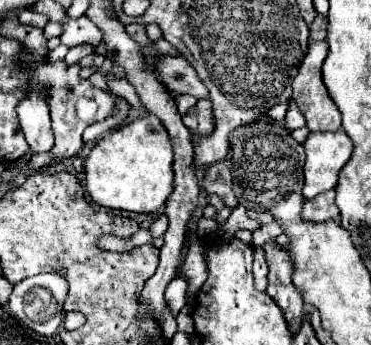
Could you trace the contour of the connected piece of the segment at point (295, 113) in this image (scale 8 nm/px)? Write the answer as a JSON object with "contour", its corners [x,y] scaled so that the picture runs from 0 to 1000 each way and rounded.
{"contour":[[[782,293],[776,299],[782,310],[776,310],[776,328],[771,328],[771,368],[787,380],[787,374],[803,374],[803,368],[819,368],[825,362],[825,351],[814,345],[814,333],[809,333],[809,322],[803,322],[803,310],[798,310],[798,299],[792,293]]]}

